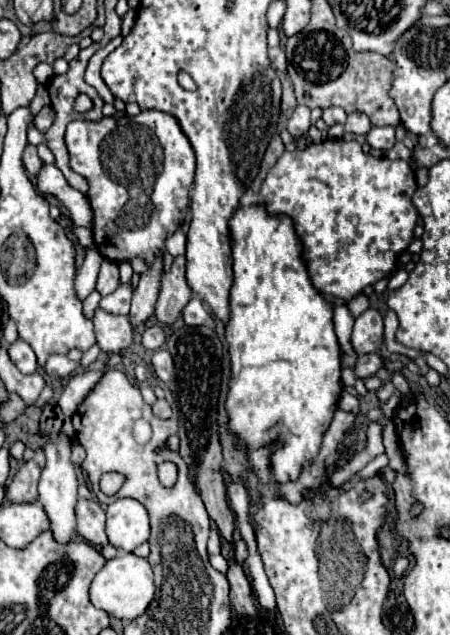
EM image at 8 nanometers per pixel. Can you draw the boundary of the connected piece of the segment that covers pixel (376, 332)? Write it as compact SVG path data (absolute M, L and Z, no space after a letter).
M367 309L355 319L351 343L359 355L379 351L383 343L383 317L377 309Z

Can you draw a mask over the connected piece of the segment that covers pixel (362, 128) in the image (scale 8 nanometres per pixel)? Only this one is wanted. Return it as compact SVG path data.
M351 113L345 123L345 131L355 133L355 135L367 135L371 129L371 121L363 113Z

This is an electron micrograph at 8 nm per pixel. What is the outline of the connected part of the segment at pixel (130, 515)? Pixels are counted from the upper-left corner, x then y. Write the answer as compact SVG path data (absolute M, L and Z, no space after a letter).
M117 499L107 507L109 543L123 551L133 551L149 539L147 509L135 499Z

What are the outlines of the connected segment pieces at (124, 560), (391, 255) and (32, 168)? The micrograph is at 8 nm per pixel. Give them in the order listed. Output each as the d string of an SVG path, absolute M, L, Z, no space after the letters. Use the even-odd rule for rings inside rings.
M123 553L109 559L91 583L91 603L117 619L139 617L153 601L153 593L155 593L155 585L153 585L151 565L147 559L137 557L135 553Z
M325 139L321 143L311 143L305 149L285 151L269 169L259 199L269 213L283 213L293 219L297 235L305 245L305 261L315 289L349 301L361 293L363 287L383 279L395 267L397 257L413 241L413 229L419 217L411 201L415 191L415 171L409 163L401 159L375 159L363 153L357 141Z
M27 145L25 147L23 152L23 165L25 165L25 169L27 169L29 175L33 175L33 177L39 175L39 171L43 167L43 161L41 161L35 145Z

